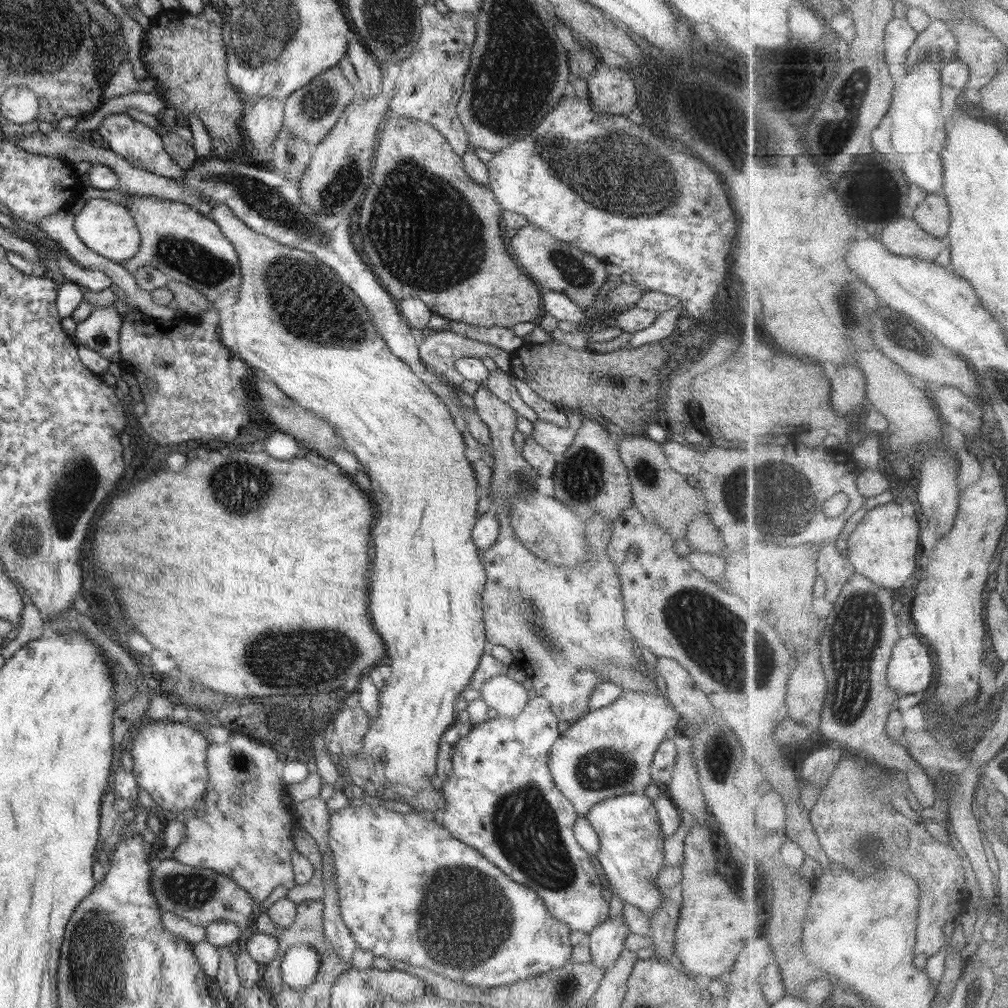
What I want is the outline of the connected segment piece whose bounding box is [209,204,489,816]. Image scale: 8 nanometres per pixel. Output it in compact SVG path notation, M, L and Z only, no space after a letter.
M212 204L212 210L209 216L224 233L224 236L234 245L236 249L239 265L241 268L241 285L240 295L237 302L233 302L229 306L217 309L219 322L217 324L221 341L232 352L242 359L249 367L259 371L270 382L274 382L284 394L292 399L295 404L302 408L306 408L313 412L319 418L327 420L334 429L335 434L343 440L346 450L354 453L359 460L363 471L368 474L372 482L372 500L376 502L376 510L378 510L378 520L372 528L372 544L374 548L370 548L370 552L374 554L369 572L372 574L370 586L370 618L372 625L378 634L382 637L388 652L388 662L391 663L391 678L386 681L384 688L380 690L379 707L377 716L370 718L369 727L367 728L363 747L359 752L346 756L346 774L344 777L357 784L366 794L375 796L376 798L384 798L389 800L398 800L408 803L416 811L420 811L425 815L431 816L440 812L445 805L443 794L439 785L434 785L432 778L437 774L436 758L442 733L447 731L451 725L458 721L457 712L455 710L455 700L460 697L460 693L471 684L473 674L478 668L481 656L488 650L488 640L485 637L484 612L482 610L482 597L484 587L487 581L487 574L481 562L481 551L475 546L471 532L476 525L476 511L479 503L479 488L474 482L475 471L471 462L468 461L464 450L466 443L462 437L462 429L456 425L456 420L449 408L444 404L441 398L438 398L422 379L415 375L406 364L398 358L386 344L381 332L373 324L373 318L365 308L365 304L360 297L342 284L342 280L338 278L338 274L324 266L321 260L310 253L287 247L280 244L267 236L258 234L252 230L242 220L236 218L234 213L229 209L227 204Z

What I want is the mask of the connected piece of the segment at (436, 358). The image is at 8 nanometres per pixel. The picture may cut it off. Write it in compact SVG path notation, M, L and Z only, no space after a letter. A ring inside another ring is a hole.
M435 331L425 337L419 346L420 360L430 372L459 387L465 378L456 370L454 361L460 357L484 358L489 356L497 368L511 370L511 353L501 348L470 340L452 331Z

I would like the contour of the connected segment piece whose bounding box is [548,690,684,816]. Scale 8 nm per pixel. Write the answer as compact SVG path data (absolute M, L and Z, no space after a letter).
M625 691L610 706L589 710L577 721L570 723L549 752L548 767L554 785L574 805L577 813L584 816L594 804L610 797L626 793L644 793L646 786L653 784L650 766L659 744L666 739L668 730L684 730L682 717L662 692L650 693Z

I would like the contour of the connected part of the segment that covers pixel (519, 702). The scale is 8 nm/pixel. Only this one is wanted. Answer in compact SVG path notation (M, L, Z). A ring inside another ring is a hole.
M505 674L484 683L481 696L490 708L504 716L518 716L530 700L528 689Z

